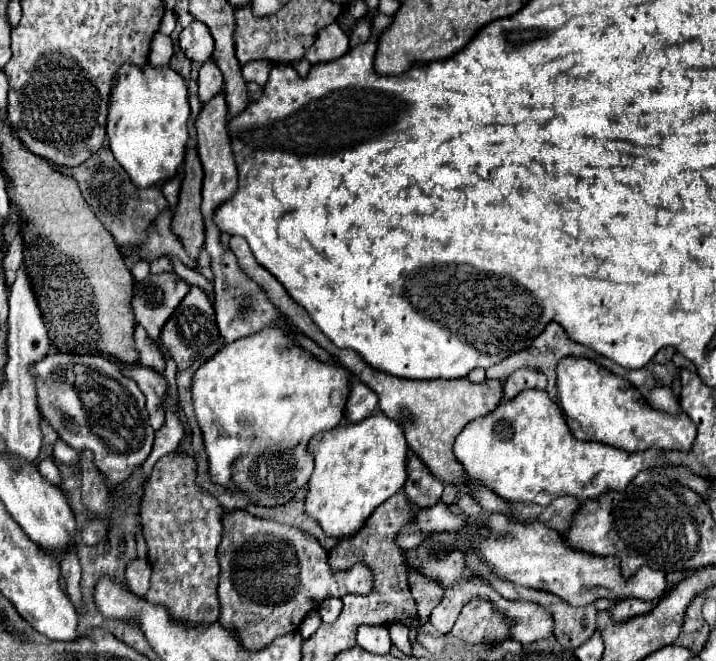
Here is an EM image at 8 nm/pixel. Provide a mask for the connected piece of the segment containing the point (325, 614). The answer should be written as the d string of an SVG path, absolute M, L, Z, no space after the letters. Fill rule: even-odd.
M329 598L321 603L318 612L325 623L333 623L341 613L343 607L340 598Z

